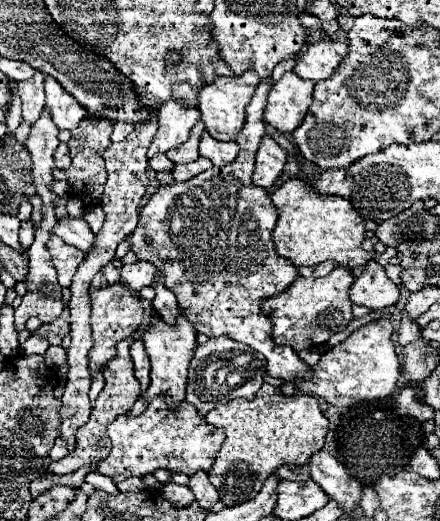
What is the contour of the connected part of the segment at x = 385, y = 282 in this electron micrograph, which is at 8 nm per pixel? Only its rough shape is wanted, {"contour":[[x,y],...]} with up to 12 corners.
{"contour":[[368,260],[352,282],[350,300],[384,310],[400,298],[384,266]]}

